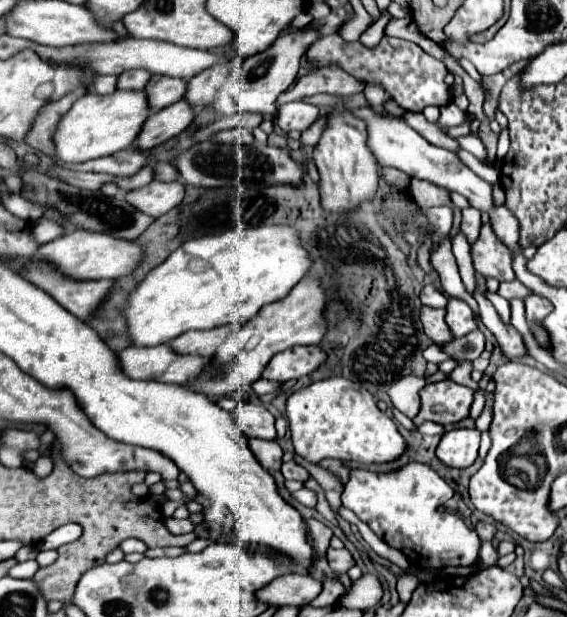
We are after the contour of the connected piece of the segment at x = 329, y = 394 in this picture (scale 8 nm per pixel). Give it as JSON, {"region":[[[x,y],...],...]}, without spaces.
{"region":[[[343,376],[313,382],[289,396],[287,418],[297,454],[311,464],[323,458],[353,460],[357,464],[387,464],[399,460],[407,450],[407,442],[399,434],[397,424],[377,408],[373,394]]]}

